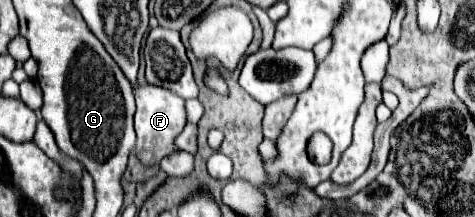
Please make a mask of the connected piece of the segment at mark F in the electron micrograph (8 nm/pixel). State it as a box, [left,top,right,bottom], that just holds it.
[134,86,186,164]

